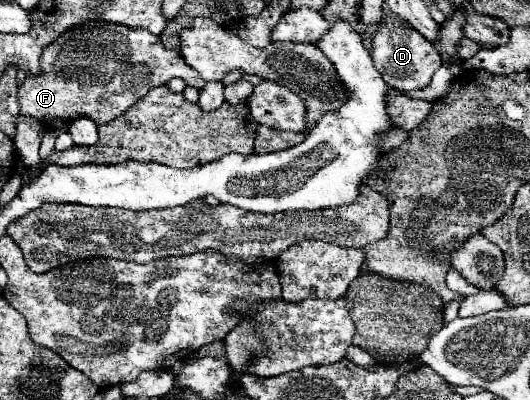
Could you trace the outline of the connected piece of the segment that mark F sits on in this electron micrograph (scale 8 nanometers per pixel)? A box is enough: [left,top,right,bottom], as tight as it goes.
[17,20,205,132]

